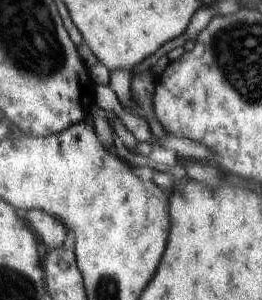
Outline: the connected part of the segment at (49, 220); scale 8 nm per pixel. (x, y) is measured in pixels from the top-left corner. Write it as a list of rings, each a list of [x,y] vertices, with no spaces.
[[[30,209],[27,212],[27,221],[30,226],[40,235],[40,240],[47,246],[47,252],[64,248],[64,241],[68,236],[68,230],[56,222],[56,218],[42,214],[38,209]]]

